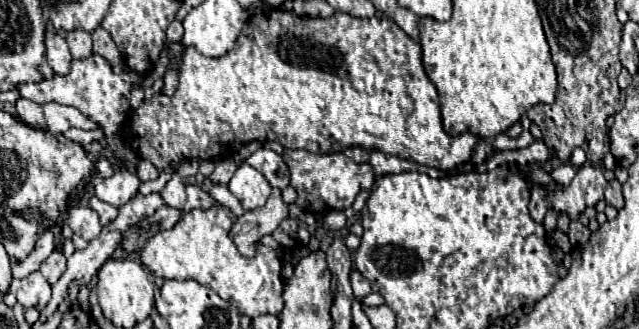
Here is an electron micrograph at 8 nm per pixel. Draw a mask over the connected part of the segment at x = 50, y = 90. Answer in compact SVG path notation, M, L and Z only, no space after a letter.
M93 53L85 59L73 59L71 61L71 71L67 75L53 75L49 79L41 79L35 83L25 83L19 85L21 97L35 101L39 105L43 103L59 103L59 105L69 105L79 109L85 117L89 117L93 123L99 125L99 129L105 133L105 137L113 135L119 131L121 123L127 119L129 113L129 97L131 97L131 87L141 81L143 75L129 71L129 73L115 73L111 63L103 59L101 55Z

